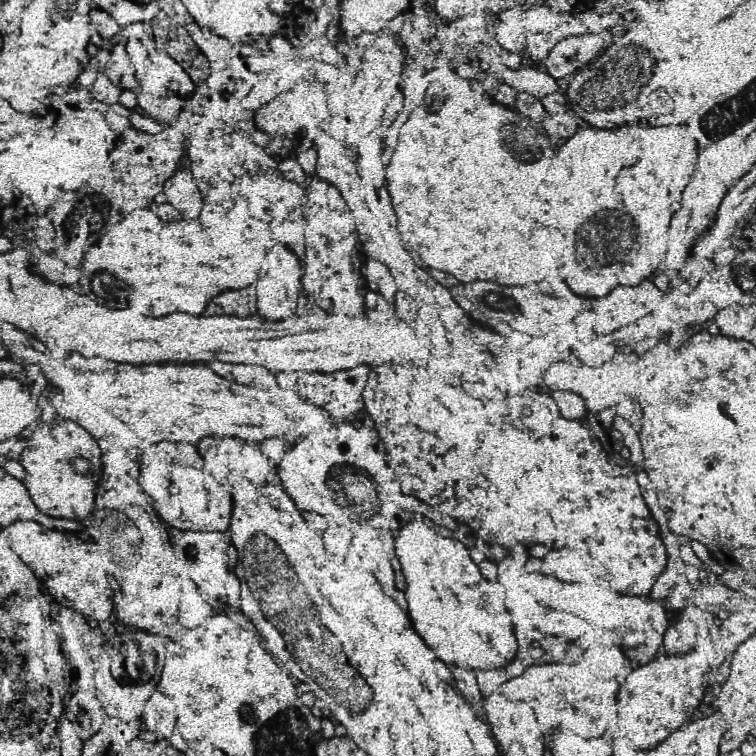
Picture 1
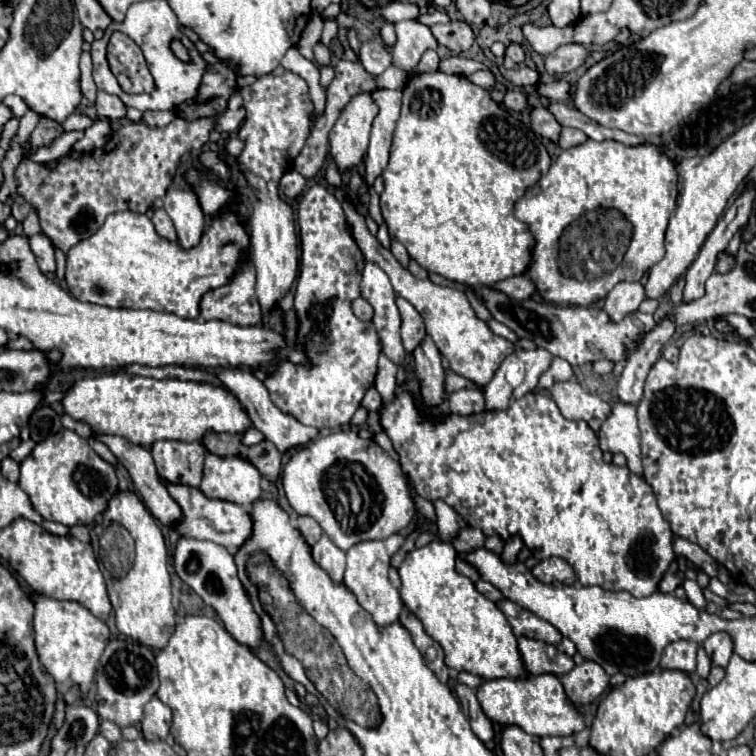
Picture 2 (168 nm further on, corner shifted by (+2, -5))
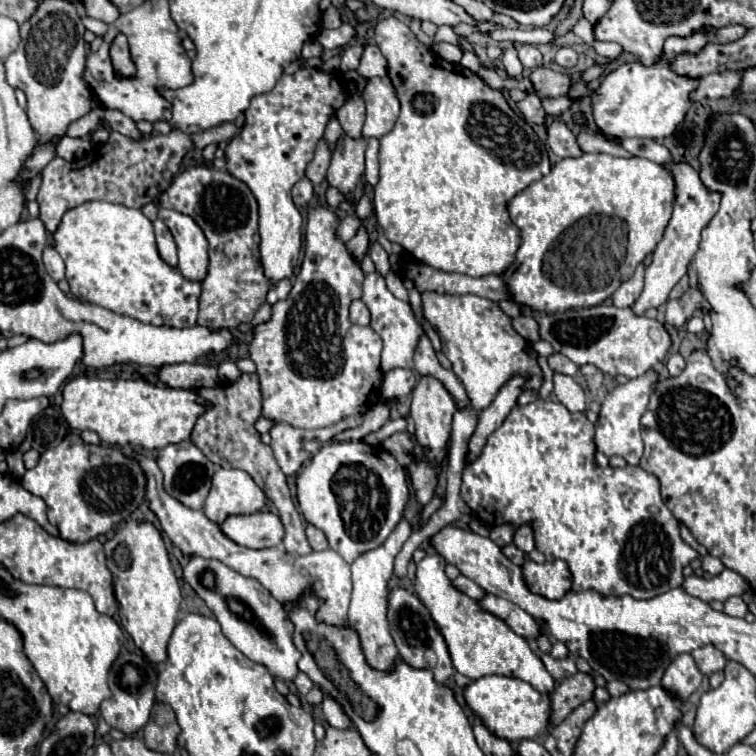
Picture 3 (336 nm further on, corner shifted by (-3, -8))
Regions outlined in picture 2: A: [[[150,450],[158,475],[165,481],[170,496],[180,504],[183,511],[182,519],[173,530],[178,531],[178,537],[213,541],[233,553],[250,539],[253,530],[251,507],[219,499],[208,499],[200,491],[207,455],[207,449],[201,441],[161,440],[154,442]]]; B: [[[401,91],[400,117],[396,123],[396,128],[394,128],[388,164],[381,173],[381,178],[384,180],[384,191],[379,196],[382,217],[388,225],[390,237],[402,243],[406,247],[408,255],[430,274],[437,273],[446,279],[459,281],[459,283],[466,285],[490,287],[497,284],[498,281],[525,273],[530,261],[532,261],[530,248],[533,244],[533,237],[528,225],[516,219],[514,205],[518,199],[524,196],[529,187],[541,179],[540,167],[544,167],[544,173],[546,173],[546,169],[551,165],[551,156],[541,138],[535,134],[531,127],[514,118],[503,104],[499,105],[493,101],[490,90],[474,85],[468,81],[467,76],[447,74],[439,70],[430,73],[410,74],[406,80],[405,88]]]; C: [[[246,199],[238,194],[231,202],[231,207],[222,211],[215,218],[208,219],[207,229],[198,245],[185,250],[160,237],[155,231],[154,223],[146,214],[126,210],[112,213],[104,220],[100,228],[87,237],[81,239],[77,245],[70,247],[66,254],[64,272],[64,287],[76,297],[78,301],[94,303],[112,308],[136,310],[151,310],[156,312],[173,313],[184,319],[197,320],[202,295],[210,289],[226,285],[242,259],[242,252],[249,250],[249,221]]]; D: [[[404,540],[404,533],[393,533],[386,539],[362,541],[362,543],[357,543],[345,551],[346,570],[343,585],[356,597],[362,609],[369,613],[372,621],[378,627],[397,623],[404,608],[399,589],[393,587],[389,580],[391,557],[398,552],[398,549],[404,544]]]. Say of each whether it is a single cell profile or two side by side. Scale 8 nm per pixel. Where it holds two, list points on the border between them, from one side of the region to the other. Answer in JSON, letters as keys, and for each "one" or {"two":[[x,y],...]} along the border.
{"A":{"two":[[165,482],[185,484],[198,488]]},"B":"one","C":"one","D":"one"}

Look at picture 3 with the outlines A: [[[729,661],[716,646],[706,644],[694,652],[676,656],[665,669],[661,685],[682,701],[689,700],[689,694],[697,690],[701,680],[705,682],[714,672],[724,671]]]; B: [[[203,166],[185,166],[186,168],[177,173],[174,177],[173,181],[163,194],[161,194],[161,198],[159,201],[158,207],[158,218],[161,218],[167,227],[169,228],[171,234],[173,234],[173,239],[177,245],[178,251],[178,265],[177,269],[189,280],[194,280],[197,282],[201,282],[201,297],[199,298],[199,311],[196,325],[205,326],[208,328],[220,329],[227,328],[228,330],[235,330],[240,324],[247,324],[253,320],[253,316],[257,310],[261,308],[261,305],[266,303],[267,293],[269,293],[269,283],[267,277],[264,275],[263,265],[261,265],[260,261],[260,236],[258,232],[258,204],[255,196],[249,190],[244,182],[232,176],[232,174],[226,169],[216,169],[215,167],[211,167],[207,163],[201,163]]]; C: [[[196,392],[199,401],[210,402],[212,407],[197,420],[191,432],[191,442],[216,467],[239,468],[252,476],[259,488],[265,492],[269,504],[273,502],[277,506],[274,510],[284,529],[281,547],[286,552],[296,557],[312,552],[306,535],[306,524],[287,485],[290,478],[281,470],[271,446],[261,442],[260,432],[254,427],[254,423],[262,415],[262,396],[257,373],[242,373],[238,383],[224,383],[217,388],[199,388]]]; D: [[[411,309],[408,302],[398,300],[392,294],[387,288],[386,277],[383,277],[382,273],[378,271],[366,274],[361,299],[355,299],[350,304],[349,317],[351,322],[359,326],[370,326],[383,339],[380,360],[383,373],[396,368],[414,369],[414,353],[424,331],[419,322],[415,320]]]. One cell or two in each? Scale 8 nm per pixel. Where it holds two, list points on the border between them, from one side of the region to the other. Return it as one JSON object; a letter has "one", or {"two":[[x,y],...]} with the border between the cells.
{"A":{"two":[[689,653],[692,655],[698,669],[706,678]]},"B":{"two":[[159,206],[186,213],[206,237],[208,263],[205,276],[200,281]]},"C":"one","D":{"two":[[359,299],[368,310],[370,325]]}}

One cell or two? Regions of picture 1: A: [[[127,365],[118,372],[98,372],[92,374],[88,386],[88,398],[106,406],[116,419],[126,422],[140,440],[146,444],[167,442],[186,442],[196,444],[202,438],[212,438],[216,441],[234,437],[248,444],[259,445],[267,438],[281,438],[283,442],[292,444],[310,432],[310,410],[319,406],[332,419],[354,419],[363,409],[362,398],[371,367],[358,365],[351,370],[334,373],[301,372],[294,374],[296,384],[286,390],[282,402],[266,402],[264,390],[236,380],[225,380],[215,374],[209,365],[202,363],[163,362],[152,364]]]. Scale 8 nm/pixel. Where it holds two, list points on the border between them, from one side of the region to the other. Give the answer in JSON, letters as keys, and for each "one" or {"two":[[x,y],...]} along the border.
{"A":{"two":[[290,389],[303,399],[316,405]]}}

